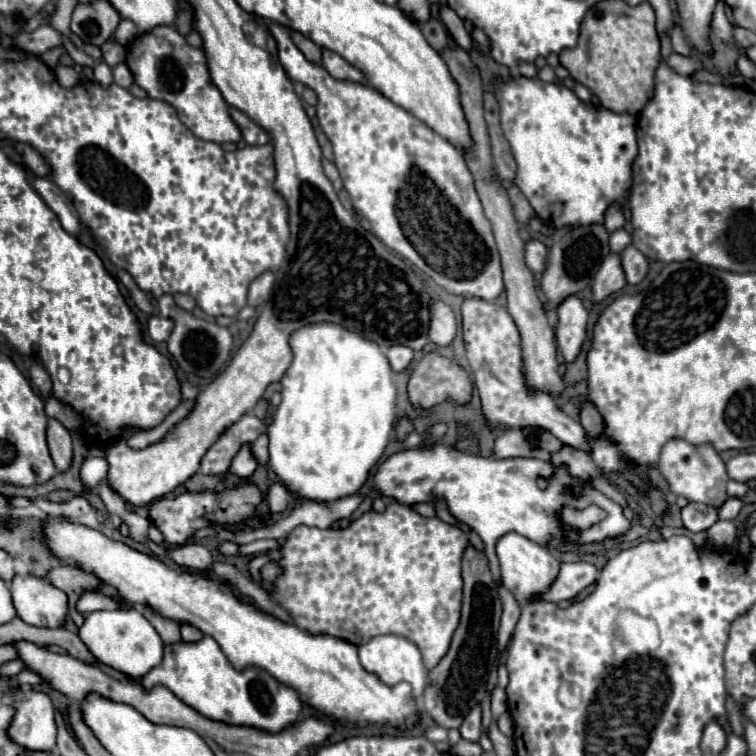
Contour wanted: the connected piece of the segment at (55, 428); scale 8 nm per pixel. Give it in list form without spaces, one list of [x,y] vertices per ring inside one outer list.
[[[58,419],[48,421],[48,447],[56,463],[56,469],[60,473],[68,471],[72,465],[72,457],[74,457],[72,437],[70,437],[70,431]]]

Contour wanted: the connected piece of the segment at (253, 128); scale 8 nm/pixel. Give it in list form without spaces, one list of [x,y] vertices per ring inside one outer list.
[[[230,107],[228,113],[230,113],[232,121],[238,125],[238,129],[242,131],[242,139],[246,145],[264,145],[270,141],[268,133],[260,125],[256,125],[254,121],[250,121],[250,117],[246,117],[242,111]]]

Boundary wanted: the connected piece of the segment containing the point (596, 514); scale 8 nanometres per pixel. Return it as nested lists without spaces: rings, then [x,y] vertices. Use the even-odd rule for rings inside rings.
[[[590,505],[588,509],[582,509],[582,511],[566,507],[566,509],[562,509],[562,513],[560,513],[560,521],[562,521],[568,529],[572,529],[572,531],[588,529],[590,525],[598,523],[602,517],[606,517],[606,513],[602,513],[602,509],[598,509],[596,505]]]

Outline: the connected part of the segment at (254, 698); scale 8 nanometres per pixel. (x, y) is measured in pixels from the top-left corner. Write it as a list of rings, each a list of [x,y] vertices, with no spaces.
[[[204,637],[198,643],[166,645],[162,663],[144,675],[140,685],[146,689],[164,685],[176,697],[182,697],[186,705],[194,707],[198,713],[210,717],[212,721],[256,727],[268,733],[280,733],[288,729],[298,721],[298,715],[302,713],[302,701],[294,689],[282,685],[258,667],[236,671],[212,637]]]

